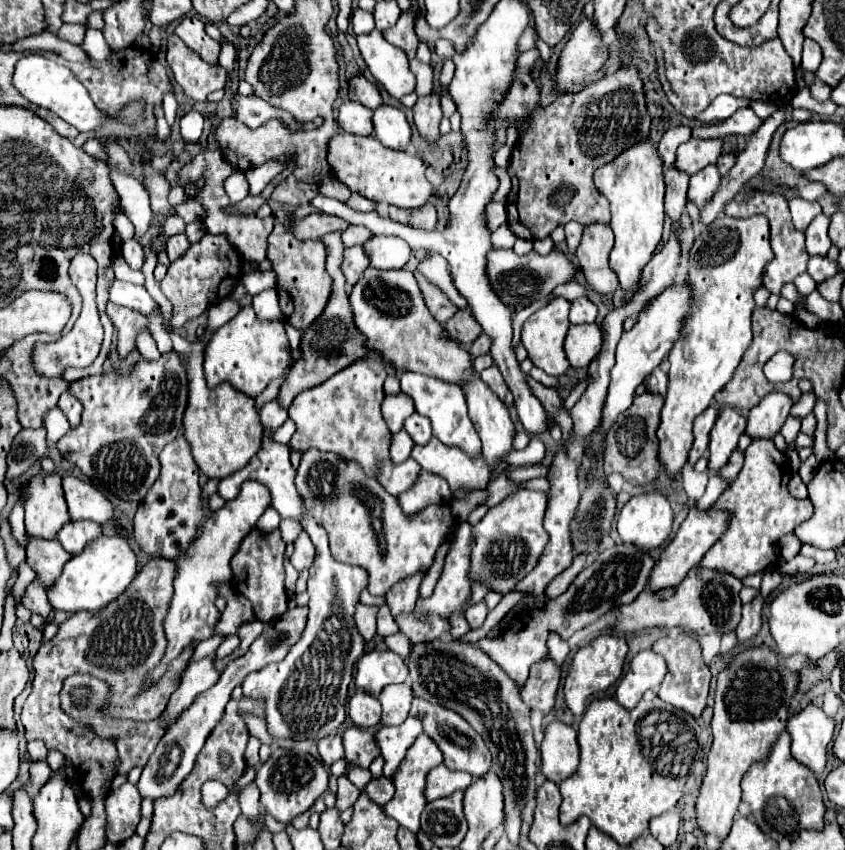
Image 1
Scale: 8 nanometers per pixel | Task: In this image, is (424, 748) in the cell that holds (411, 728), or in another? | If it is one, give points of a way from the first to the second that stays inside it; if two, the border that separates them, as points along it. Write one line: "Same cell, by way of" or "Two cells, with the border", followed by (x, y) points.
Two cells, with the border (393, 782), (397, 770), (400, 768), (401, 762), (405, 759), (408, 749), (413, 745), (413, 742), (415, 742), (417, 736), (420, 736), (423, 733)

